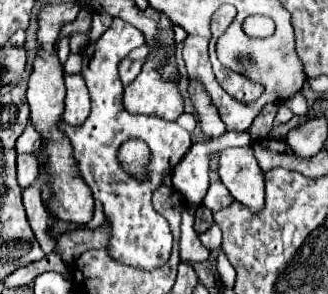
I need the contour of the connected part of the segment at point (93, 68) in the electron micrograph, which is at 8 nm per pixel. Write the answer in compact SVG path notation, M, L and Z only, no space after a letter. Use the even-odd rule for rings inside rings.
M115 19L111 27L93 43L89 43L81 57L83 57L83 79L87 81L87 89L91 95L91 113L83 125L71 127L61 121L61 133L71 141L73 157L77 161L77 169L81 171L79 177L89 185L91 193L105 193L113 187L113 193L129 195L129 197L151 197L163 185L163 179L171 175L175 165L183 159L183 155L191 147L189 133L181 129L175 121L165 121L153 115L133 115L123 107L123 85L117 75L119 61L133 51L135 47L145 45L145 35L137 27L129 25L127 21ZM139 137L147 141L151 149L151 177L147 181L135 181L129 173L123 173L121 165L117 163L117 147L131 139Z

